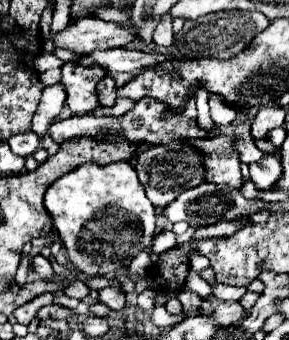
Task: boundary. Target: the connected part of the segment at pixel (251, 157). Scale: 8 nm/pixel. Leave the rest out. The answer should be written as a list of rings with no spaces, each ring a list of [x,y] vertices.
[[[245,122],[242,126],[236,126],[236,134],[234,134],[234,136],[238,136],[240,160],[241,162],[244,162],[244,164],[260,162],[260,160],[266,156],[266,152],[264,152],[264,150],[260,150],[260,148],[250,140],[250,132],[248,132],[250,129],[251,124],[249,122]]]

